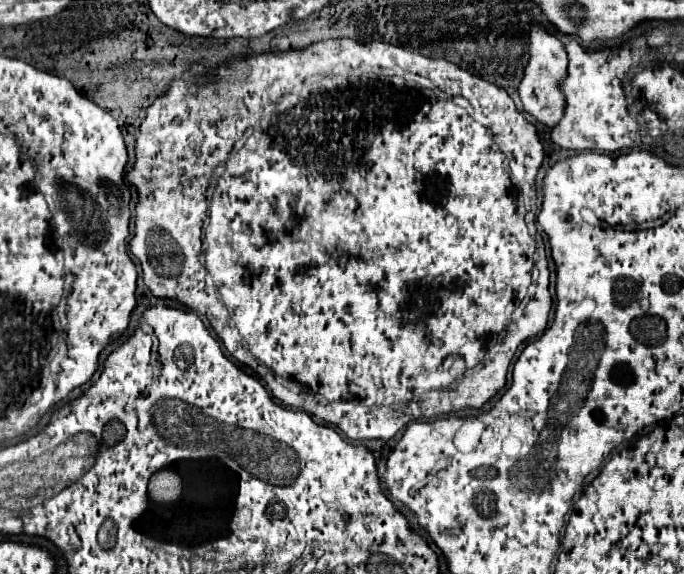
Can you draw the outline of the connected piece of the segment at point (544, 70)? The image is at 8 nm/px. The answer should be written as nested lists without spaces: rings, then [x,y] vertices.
[[[534,26],[530,34],[530,62],[524,70],[524,78],[518,86],[518,94],[524,104],[524,112],[528,112],[534,120],[542,122],[546,128],[554,128],[564,116],[566,98],[560,90],[560,84],[568,74],[566,68],[568,68],[568,56],[560,40],[554,34],[546,32],[542,26]]]

